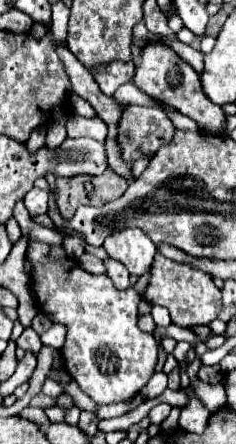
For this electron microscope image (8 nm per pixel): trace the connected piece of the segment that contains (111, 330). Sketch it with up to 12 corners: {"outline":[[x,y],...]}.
{"outline":[[29,242],[39,310],[97,404],[133,398],[159,343],[133,288]]}

